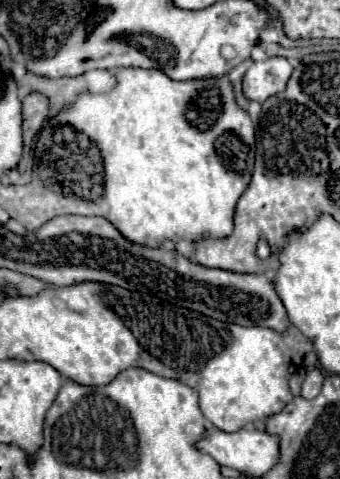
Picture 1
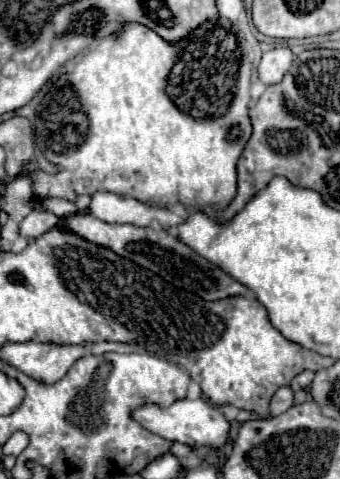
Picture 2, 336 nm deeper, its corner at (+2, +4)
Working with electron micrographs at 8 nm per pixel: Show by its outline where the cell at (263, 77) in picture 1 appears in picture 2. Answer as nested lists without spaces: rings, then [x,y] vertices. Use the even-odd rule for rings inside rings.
[[[276,46],[268,52],[264,52],[260,66],[258,66],[260,82],[262,84],[278,84],[282,80],[282,76],[286,74],[286,68],[290,68],[292,60],[294,60],[294,54],[286,46]]]

